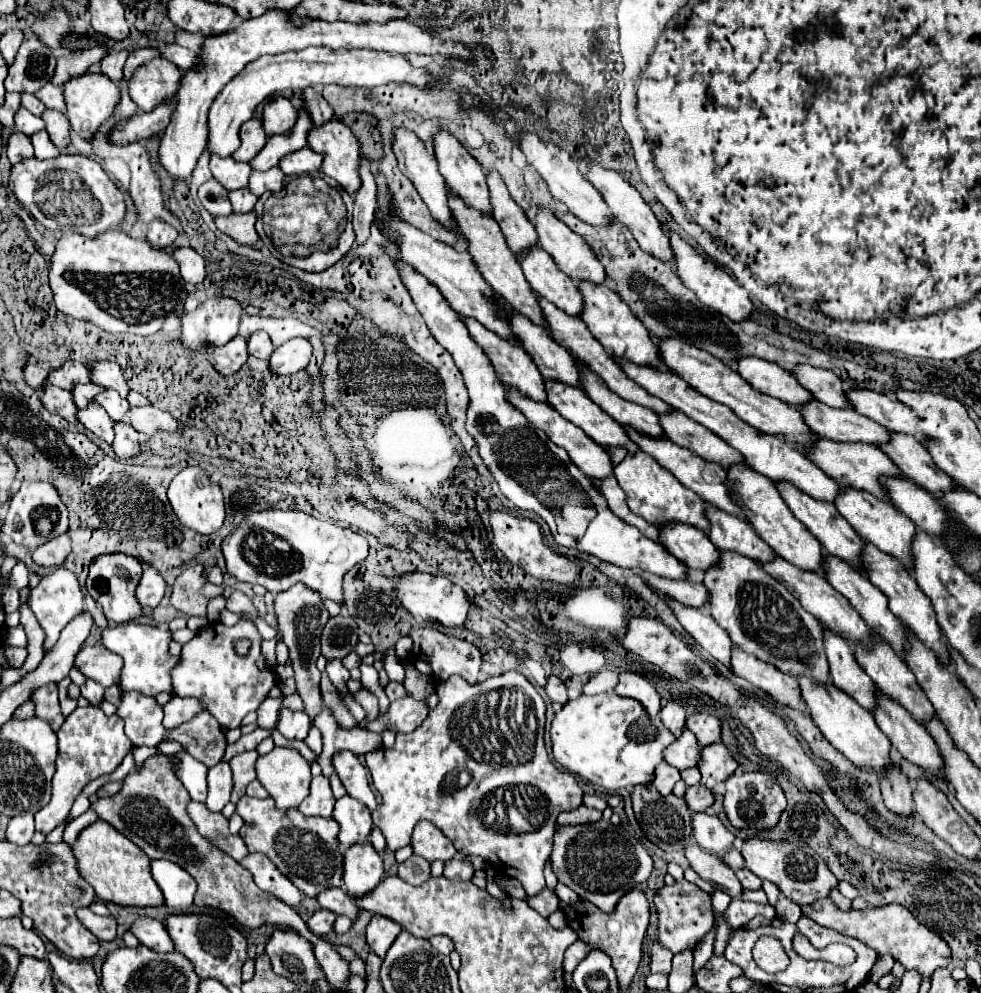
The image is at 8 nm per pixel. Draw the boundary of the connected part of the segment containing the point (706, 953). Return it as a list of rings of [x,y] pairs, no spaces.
[[[714,929],[704,937],[704,943],[700,943],[700,947],[696,947],[694,951],[694,975],[700,971],[702,965],[706,965],[712,957],[712,945],[714,943]]]

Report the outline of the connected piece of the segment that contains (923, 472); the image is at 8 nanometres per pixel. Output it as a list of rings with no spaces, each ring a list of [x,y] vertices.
[[[892,435],[892,443],[882,449],[900,467],[902,475],[922,489],[928,489],[934,495],[954,489],[954,481],[934,465],[926,447],[912,435]]]

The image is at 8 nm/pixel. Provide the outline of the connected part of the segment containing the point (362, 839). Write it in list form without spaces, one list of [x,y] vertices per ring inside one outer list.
[[[344,795],[342,799],[336,801],[332,817],[340,823],[338,839],[344,849],[356,843],[368,843],[368,837],[374,829],[374,821],[368,807],[364,807],[364,803]]]

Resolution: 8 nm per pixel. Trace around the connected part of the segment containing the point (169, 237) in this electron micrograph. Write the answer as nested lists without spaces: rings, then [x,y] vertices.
[[[156,219],[148,225],[148,243],[158,247],[158,249],[166,249],[166,247],[172,247],[174,241],[178,237],[178,231],[172,229],[168,223]]]

